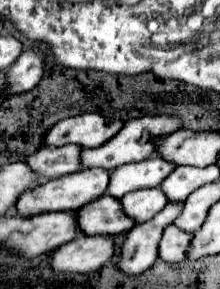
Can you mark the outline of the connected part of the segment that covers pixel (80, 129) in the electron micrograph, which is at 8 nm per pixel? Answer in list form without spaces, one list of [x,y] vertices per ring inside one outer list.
[[[98,114],[74,116],[56,122],[44,136],[46,146],[66,146],[78,144],[80,148],[98,148],[108,142],[122,128],[118,120],[106,120]]]

